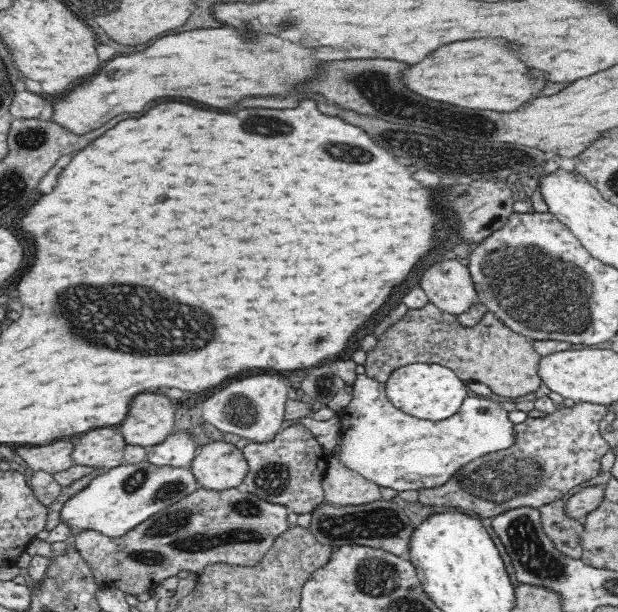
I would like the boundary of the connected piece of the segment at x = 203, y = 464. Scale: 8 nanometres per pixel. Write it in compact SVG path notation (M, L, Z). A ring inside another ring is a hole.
M214 441L198 447L188 468L196 477L198 487L213 491L242 487L242 480L248 474L248 463L242 451L235 444L226 441Z

